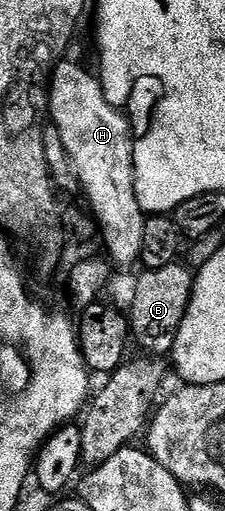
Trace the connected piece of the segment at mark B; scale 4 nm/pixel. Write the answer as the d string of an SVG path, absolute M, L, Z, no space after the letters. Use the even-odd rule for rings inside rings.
M183 261L165 265L165 269L144 270L142 274L135 283L135 296L131 299L131 311L129 310L131 335L134 342L136 339L147 350L144 352L148 356L167 357L174 352L181 321L185 321L195 275L192 268Z

